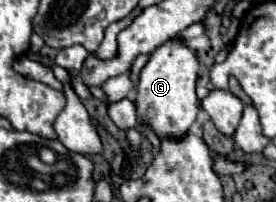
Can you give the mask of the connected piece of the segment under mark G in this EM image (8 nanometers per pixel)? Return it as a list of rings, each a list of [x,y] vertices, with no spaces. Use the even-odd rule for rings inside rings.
[[[172,37],[150,55],[144,65],[136,89],[136,107],[144,123],[148,123],[158,137],[182,137],[198,115],[198,97],[196,97],[196,79],[198,79],[200,61],[196,51],[192,51],[182,37]]]

